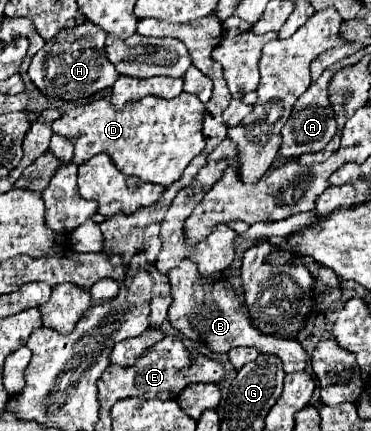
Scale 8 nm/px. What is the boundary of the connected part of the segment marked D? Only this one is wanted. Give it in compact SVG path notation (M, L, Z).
M181 93L173 101L145 97L145 101L129 105L129 109L113 109L111 101L101 97L69 109L51 125L51 129L53 133L73 141L75 165L83 165L91 157L107 153L125 175L135 175L145 183L157 183L163 187L179 181L185 167L205 149L205 139L201 133L201 101L189 93Z

